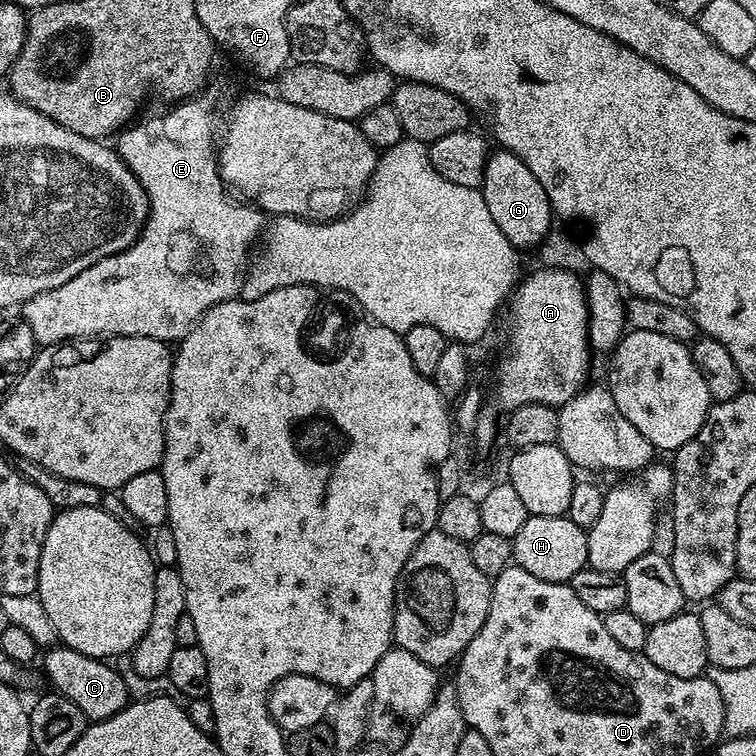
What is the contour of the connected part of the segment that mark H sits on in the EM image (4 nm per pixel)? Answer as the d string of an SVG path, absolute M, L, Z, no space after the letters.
M565 514L562 516L529 516L528 520L518 530L518 534L511 537L512 558L515 567L526 570L526 574L534 574L534 578L542 578L542 582L567 584L583 568L588 567L588 534Z

